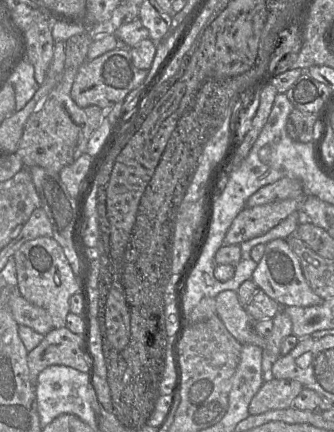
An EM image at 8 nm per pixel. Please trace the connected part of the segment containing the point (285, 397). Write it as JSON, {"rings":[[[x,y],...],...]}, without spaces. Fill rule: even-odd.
{"rings":[[[292,379],[266,380],[252,398],[249,414],[259,415],[270,410],[289,408],[302,389],[303,385]]]}

